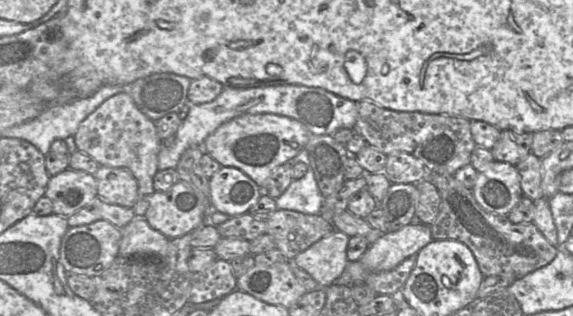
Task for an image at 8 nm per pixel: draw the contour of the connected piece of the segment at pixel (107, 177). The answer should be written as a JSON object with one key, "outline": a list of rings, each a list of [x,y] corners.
{"outline":[[[100,165],[93,176],[97,182],[97,197],[133,209],[138,200],[138,182],[128,169]]]}

